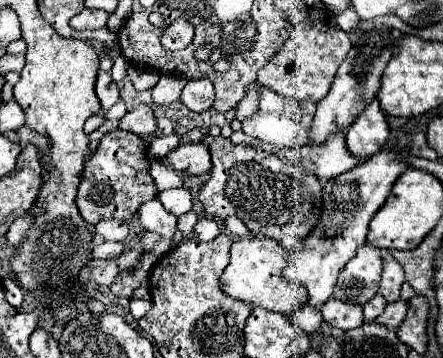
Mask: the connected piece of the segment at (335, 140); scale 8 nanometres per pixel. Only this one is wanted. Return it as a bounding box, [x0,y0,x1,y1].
[267,133,361,181]

